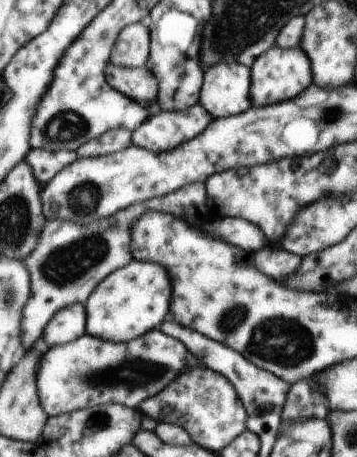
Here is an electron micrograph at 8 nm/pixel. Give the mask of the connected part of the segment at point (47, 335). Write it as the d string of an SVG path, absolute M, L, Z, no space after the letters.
M74 304L58 314L47 325L42 342L47 349L65 345L87 334L87 308Z

